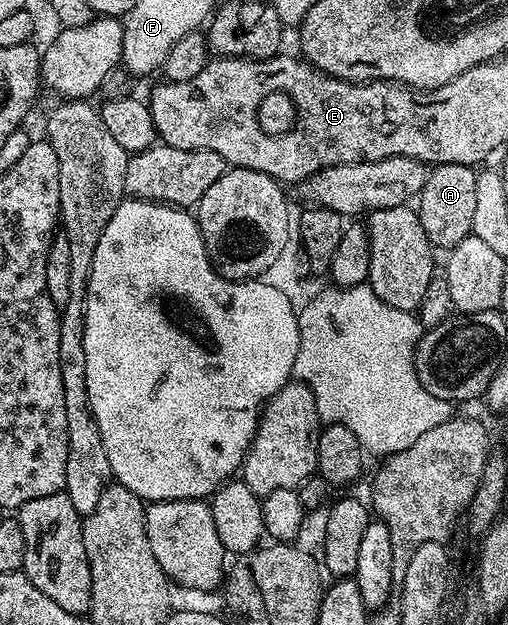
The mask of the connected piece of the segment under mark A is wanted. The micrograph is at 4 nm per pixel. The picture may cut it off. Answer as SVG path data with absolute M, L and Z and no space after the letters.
M443 163L428 170L415 208L434 247L448 251L472 234L475 212L475 189L478 170L471 165Z

